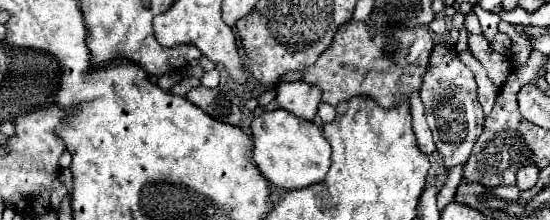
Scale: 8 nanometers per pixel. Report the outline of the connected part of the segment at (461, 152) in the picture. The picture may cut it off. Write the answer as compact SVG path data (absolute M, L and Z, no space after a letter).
M436 44L430 56L428 70L424 74L424 82L420 88L420 98L426 108L426 122L432 132L432 140L436 144L436 152L442 156L444 168L464 166L470 158L474 142L482 134L484 114L480 102L476 98L476 80L468 66L464 66L456 52L448 46Z

